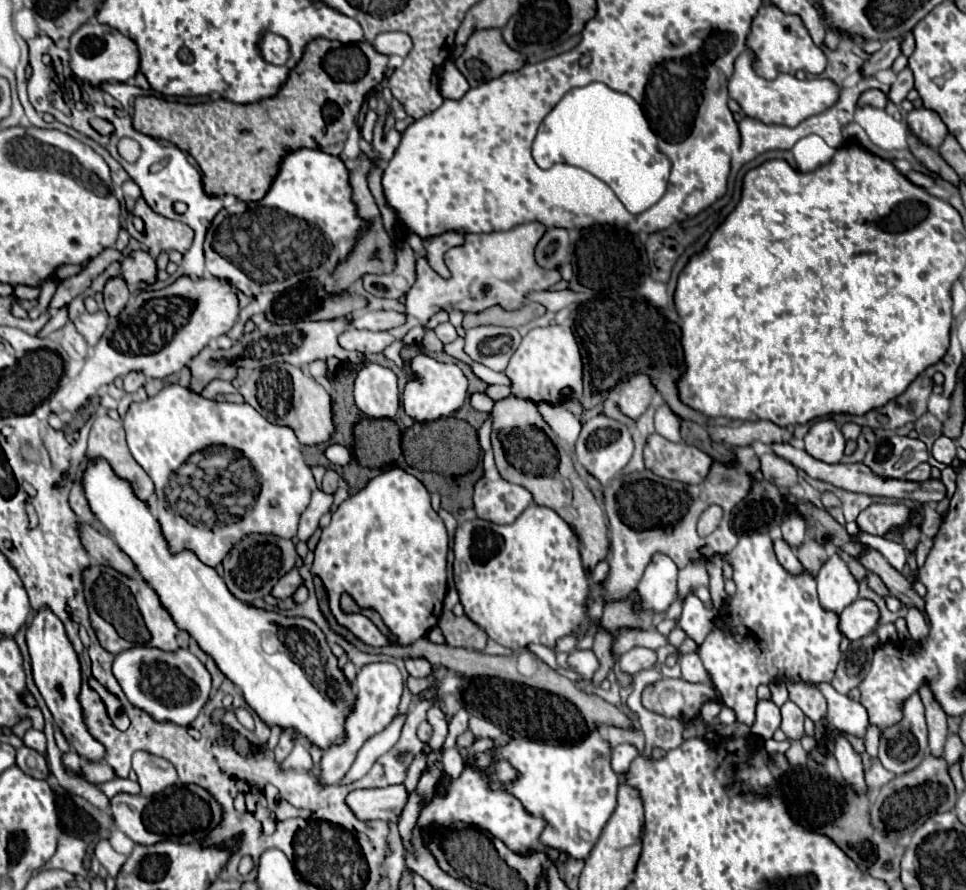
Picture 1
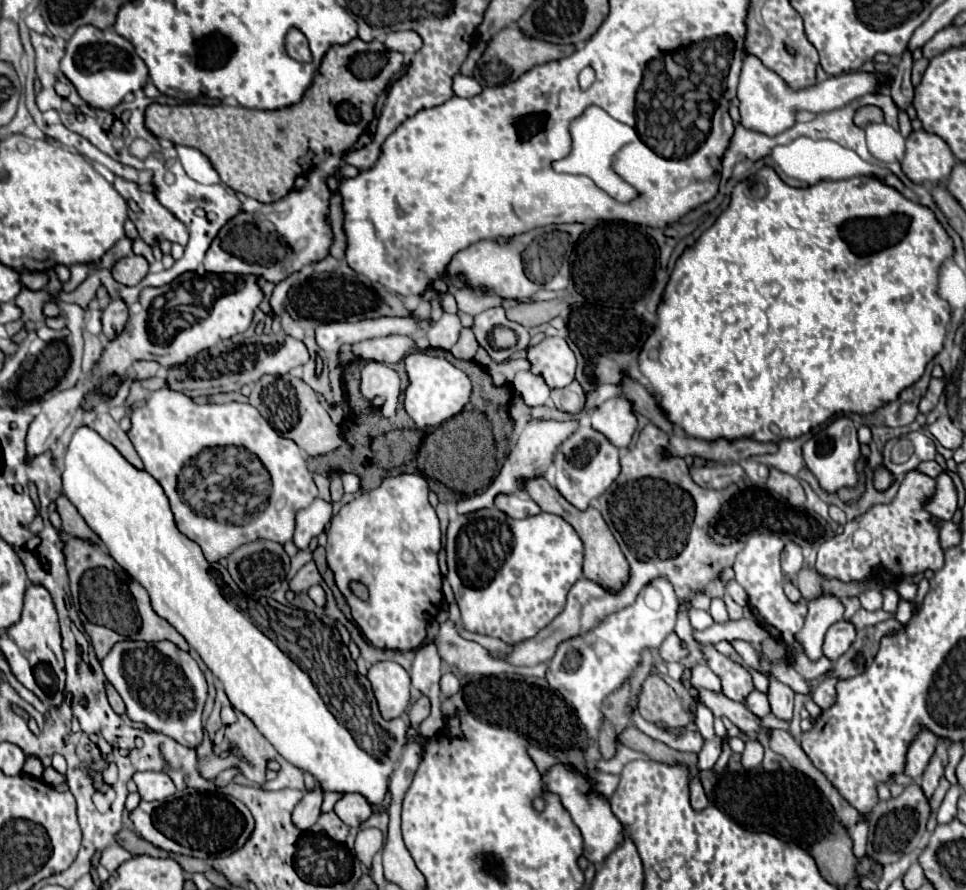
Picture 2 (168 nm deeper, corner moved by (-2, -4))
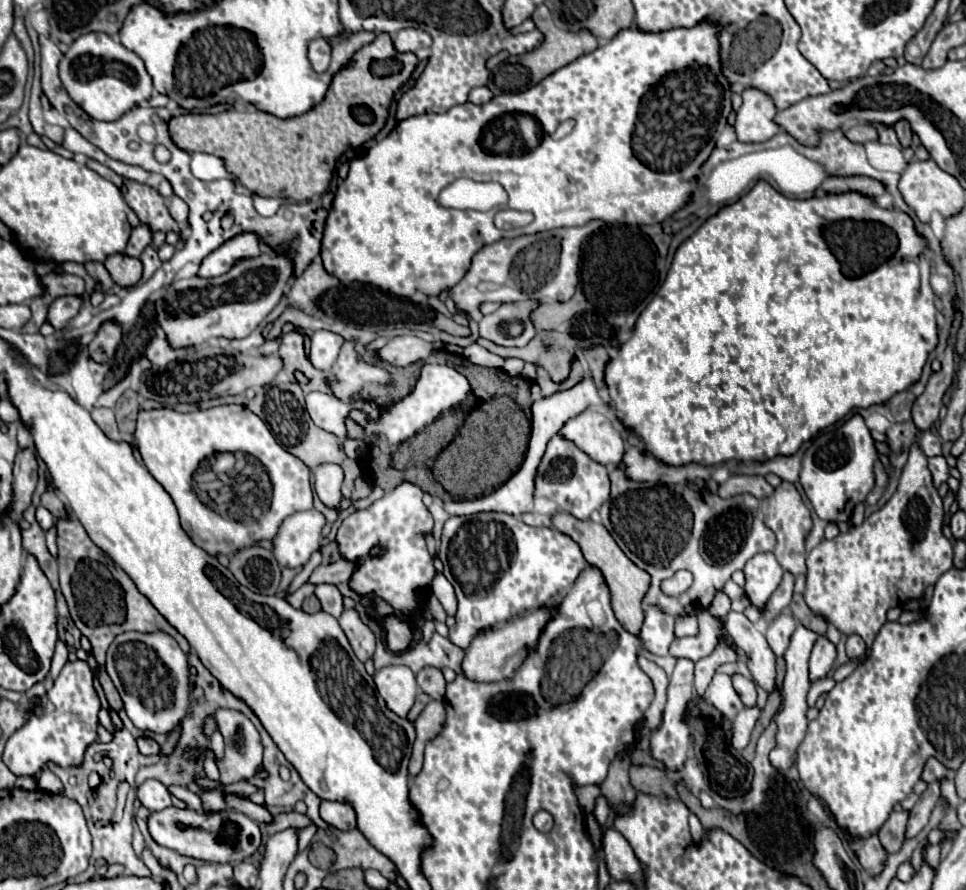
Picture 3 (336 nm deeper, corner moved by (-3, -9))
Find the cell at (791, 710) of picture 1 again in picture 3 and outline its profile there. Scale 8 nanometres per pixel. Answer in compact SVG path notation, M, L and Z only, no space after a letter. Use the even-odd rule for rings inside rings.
M730 611L726 617L726 629L734 639L734 643L746 653L746 663L748 669L752 671L754 681L762 685L766 691L772 691L776 687L776 671L774 671L776 659L760 627L748 621L744 613Z

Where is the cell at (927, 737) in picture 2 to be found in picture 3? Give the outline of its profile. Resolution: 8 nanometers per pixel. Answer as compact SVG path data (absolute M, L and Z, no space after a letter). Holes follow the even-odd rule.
M928 759L926 767L924 767L924 773L922 773L922 779L924 779L926 783L944 781L944 779L946 779L946 773L948 773L948 769L944 767L940 761L936 761L936 759Z

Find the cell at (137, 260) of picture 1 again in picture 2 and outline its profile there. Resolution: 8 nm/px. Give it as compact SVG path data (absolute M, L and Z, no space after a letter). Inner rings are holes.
M129 254L127 258L121 258L113 266L113 278L123 286L135 286L139 284L149 272L149 264L143 256Z

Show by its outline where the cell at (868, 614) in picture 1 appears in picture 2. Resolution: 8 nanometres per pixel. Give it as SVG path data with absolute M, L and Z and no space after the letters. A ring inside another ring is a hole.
M839 620L835 622L827 634L825 634L825 644L823 644L823 654L827 658L831 658L833 662L845 654L851 646L851 642L855 640L855 626L849 620Z

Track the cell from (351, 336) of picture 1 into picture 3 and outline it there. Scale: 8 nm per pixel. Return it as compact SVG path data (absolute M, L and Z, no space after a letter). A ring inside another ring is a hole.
M394 337L386 343L386 347L382 347L378 351L378 357L392 363L392 365L412 365L420 359L428 359L426 355L426 347L428 347L428 355L432 353L432 343L426 345L426 341L418 339L418 337Z

